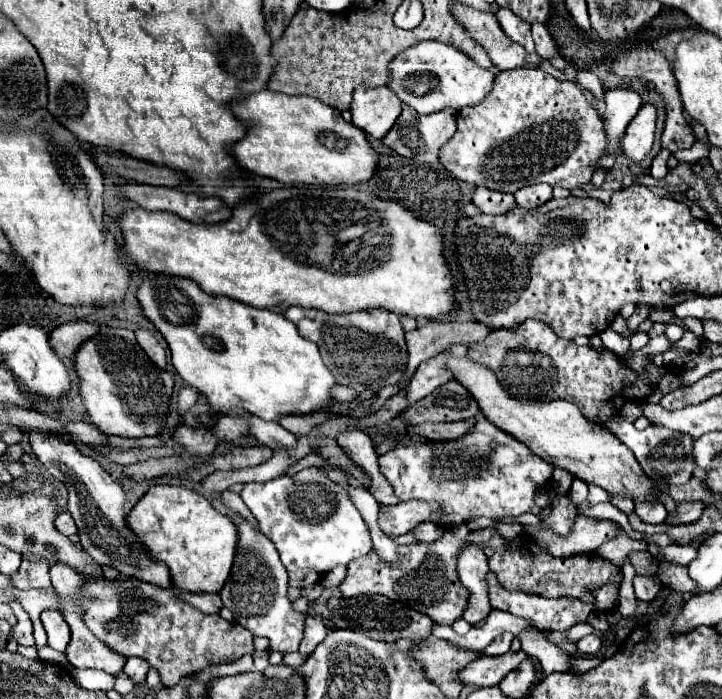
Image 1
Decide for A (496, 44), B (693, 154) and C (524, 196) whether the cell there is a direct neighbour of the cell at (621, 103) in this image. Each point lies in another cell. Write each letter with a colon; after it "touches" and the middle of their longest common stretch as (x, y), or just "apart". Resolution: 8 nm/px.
A: apart
B: apart
C: apart

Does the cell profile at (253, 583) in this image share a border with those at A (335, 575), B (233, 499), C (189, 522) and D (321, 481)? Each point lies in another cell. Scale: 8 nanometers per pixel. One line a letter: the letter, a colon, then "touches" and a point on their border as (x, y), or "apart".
A: apart
B: touches (245, 520)
C: touches (235, 551)
D: touches (278, 555)

